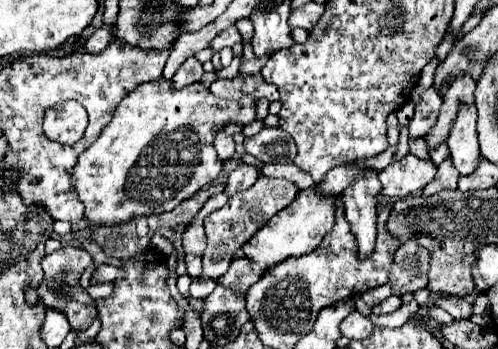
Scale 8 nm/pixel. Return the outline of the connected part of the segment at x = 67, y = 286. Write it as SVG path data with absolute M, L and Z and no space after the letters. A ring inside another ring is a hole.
M66 245L62 247L60 251L54 251L52 255L46 255L42 259L42 269L44 269L44 281L40 283L38 289L32 289L28 287L24 293L26 293L26 299L30 303L36 303L38 297L40 301L46 305L46 307L54 307L58 311L64 311L68 315L68 321L72 325L72 329L88 329L90 323L94 321L94 317L98 315L96 311L96 301L84 291L84 287L80 285L80 277L82 277L82 271L86 267L92 265L92 255L80 247L72 247L72 245Z

